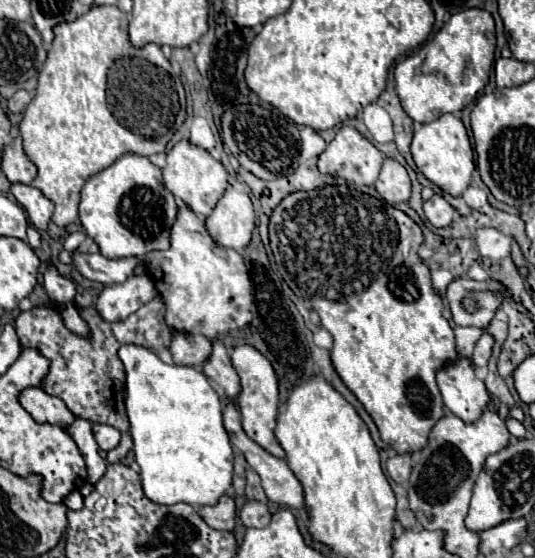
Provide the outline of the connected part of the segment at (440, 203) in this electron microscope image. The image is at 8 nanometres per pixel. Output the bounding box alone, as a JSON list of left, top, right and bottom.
[424,196,454,228]

